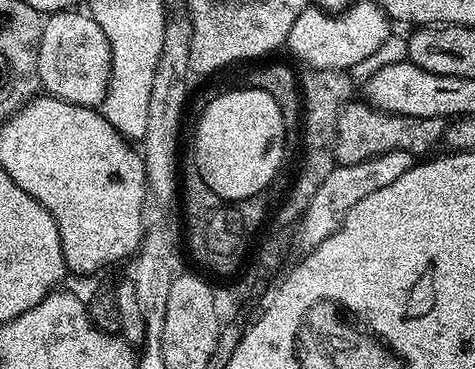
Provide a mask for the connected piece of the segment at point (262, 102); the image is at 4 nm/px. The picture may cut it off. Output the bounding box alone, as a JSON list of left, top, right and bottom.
[194,86,286,200]

